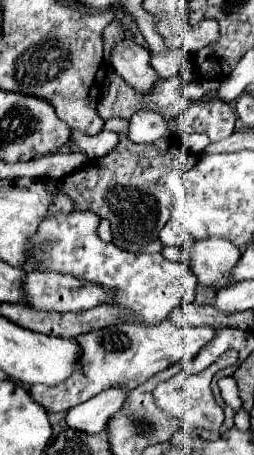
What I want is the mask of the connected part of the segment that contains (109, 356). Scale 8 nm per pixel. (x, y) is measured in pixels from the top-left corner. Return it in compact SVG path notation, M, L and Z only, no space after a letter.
M170 314L162 324L144 328L134 324L114 324L76 338L80 346L80 358L76 370L58 386L30 386L30 398L44 406L48 412L68 412L76 404L96 396L106 388L126 388L132 390L150 376L166 370L178 360L192 360L204 344L214 338L216 330L212 326L194 328L180 322L176 314Z

